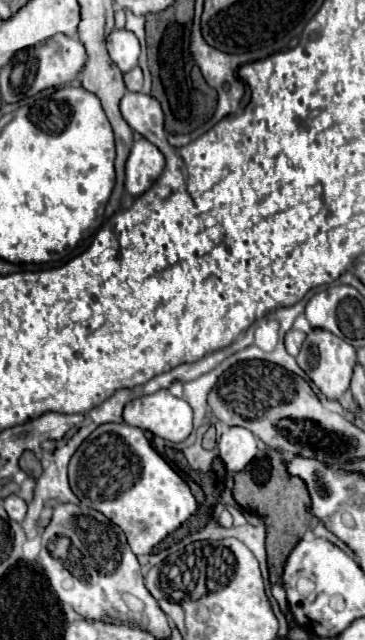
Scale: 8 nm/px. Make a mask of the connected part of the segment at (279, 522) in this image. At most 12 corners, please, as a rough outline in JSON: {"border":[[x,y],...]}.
{"border":[[269,450],[233,498],[267,526],[271,584],[313,518],[305,484]]}

